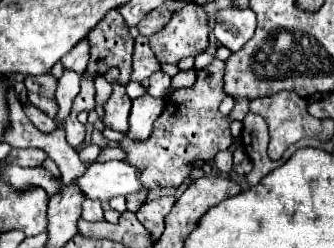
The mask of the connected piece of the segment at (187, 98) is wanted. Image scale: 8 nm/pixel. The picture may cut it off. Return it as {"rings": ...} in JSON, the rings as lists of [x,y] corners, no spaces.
{"rings":[[[214,59],[208,67],[204,67],[198,73],[198,79],[190,89],[180,89],[166,99],[166,109],[154,123],[150,139],[140,143],[126,143],[126,139],[120,141],[122,149],[128,153],[128,163],[144,173],[146,187],[178,187],[188,179],[190,161],[194,159],[210,161],[216,157],[216,153],[232,145],[230,123],[234,119],[244,119],[250,107],[250,99],[236,99],[236,105],[230,111],[230,115],[222,115],[218,111],[220,101],[226,97],[222,79],[224,61]]]}

